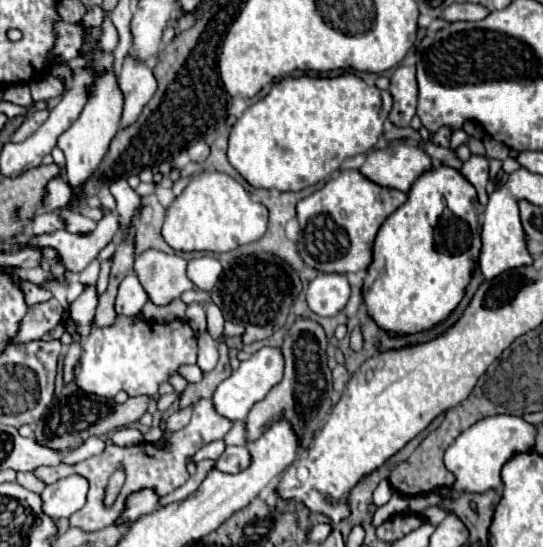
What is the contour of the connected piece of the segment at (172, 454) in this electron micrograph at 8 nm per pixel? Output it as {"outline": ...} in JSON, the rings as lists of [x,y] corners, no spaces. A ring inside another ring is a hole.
{"outline":[[[199,400],[193,406],[191,422],[183,430],[179,430],[171,436],[171,446],[169,448],[159,448],[159,446],[153,446],[153,444],[137,444],[137,446],[129,446],[129,448],[119,448],[115,444],[109,444],[103,450],[103,454],[93,456],[85,462],[79,462],[75,466],[67,466],[67,464],[59,464],[59,466],[51,466],[51,468],[41,466],[41,468],[35,470],[35,474],[43,482],[57,482],[59,478],[71,476],[75,472],[85,476],[91,484],[89,494],[87,494],[87,504],[71,516],[71,526],[77,526],[77,528],[83,528],[83,530],[101,530],[101,528],[107,528],[107,526],[115,524],[117,514],[121,514],[121,506],[125,506],[125,498],[129,498],[129,494],[133,494],[133,490],[149,488],[149,490],[157,490],[157,494],[161,494],[161,496],[165,496],[165,494],[173,492],[175,488],[183,486],[189,478],[189,472],[185,472],[185,462],[189,460],[189,456],[193,456],[197,452],[197,448],[201,448],[201,446],[205,446],[213,440],[221,440],[231,428],[233,428],[233,422],[229,422],[229,418],[221,418],[221,414],[217,414],[217,410],[213,410],[211,400]],[[119,468],[125,470],[125,476],[127,476],[125,486],[123,486],[115,506],[107,510],[103,506],[105,486],[107,486],[109,476]]]}

